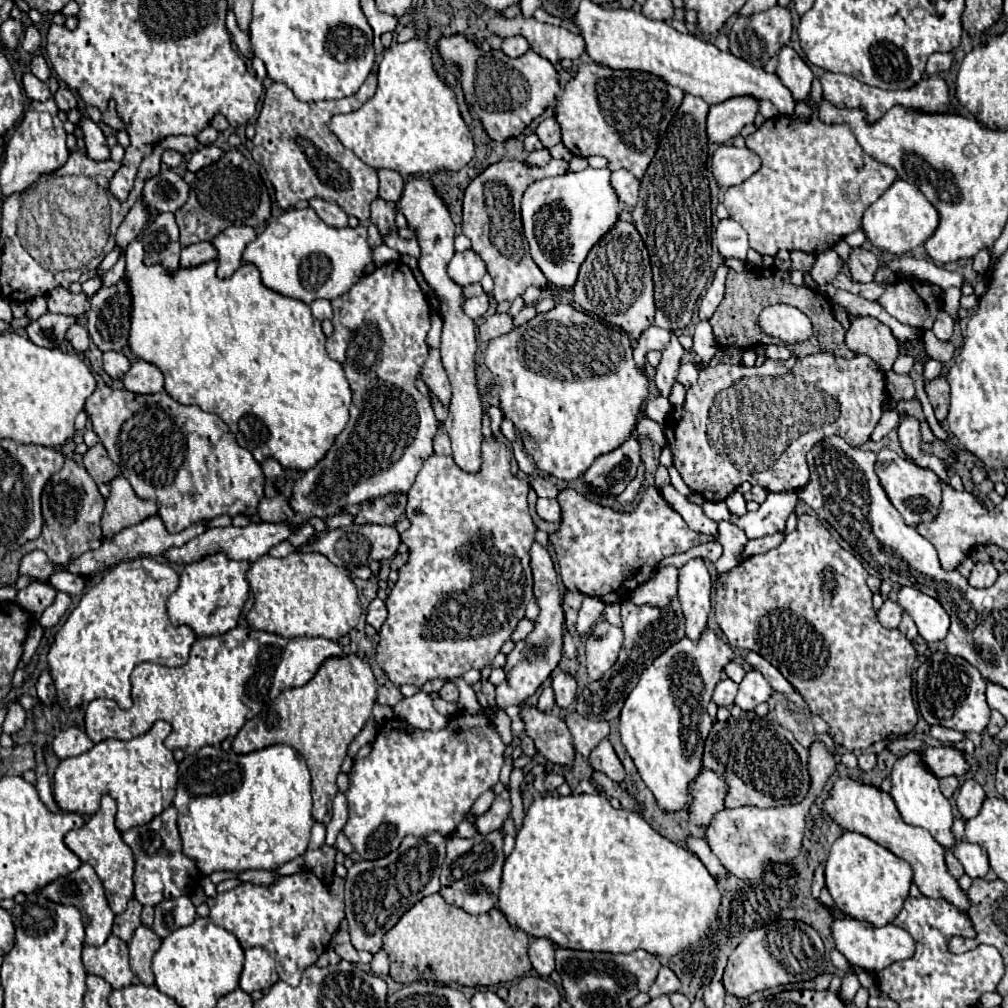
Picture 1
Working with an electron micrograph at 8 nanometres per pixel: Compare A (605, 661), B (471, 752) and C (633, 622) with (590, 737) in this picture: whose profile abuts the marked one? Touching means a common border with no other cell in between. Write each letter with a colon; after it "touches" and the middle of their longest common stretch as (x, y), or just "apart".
A: apart
B: apart
C: touches (586, 717)

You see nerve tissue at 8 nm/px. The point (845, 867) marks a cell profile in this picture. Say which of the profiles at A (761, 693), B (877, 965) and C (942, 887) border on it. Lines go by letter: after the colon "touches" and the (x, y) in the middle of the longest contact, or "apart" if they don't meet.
A: apart
B: touches (866, 921)
C: touches (886, 849)

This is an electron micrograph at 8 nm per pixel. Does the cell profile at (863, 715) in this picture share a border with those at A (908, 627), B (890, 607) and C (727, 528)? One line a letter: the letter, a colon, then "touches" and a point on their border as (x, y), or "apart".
A: touches (904, 635)
B: touches (882, 625)
C: touches (731, 569)

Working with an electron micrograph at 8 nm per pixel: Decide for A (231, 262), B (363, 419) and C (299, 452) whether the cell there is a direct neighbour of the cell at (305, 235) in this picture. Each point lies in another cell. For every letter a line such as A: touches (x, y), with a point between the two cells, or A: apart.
A: touches (244, 248)
B: touches (348, 290)
C: touches (273, 289)

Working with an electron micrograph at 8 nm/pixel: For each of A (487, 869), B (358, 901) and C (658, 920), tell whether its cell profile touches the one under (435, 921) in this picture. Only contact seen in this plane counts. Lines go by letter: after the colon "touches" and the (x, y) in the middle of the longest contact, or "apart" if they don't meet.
A: touches (462, 908)
B: touches (402, 915)
C: touches (509, 925)

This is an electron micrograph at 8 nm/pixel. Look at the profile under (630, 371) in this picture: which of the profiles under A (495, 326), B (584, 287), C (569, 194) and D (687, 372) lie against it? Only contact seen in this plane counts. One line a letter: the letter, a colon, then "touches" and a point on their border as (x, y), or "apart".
A: touches (498, 336)
B: touches (602, 320)
C: touches (548, 310)
D: apart

